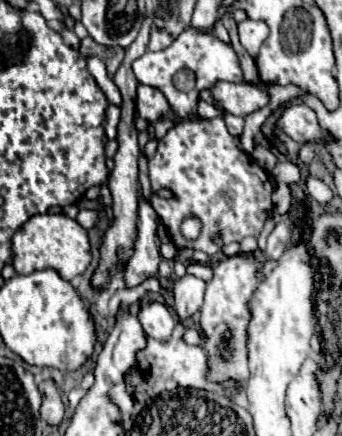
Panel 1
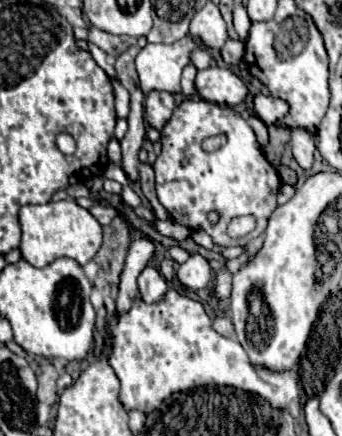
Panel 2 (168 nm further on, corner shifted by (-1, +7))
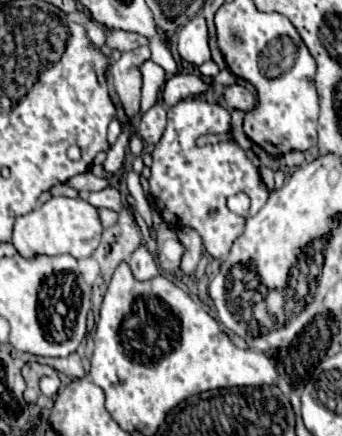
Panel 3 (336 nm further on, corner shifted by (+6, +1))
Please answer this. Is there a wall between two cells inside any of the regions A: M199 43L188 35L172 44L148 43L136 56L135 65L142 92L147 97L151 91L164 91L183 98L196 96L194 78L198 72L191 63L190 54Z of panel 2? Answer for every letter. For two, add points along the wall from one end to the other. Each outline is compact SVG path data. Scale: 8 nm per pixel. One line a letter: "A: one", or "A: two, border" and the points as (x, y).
A: two, border (190, 63), (181, 71), (179, 80), (181, 94)

